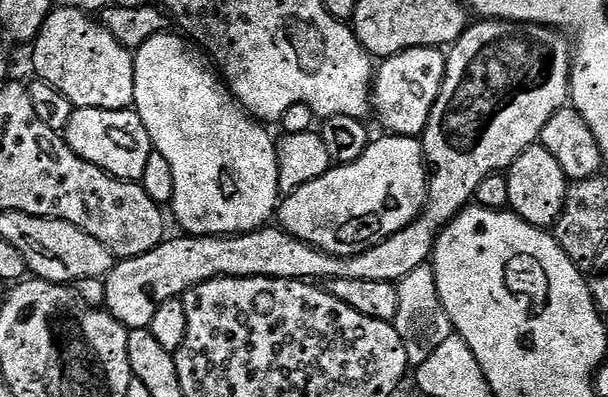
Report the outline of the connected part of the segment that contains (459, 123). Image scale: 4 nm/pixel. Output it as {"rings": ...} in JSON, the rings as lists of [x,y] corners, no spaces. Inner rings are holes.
{"rings":[[[480,20],[469,25],[464,35],[457,42],[452,43],[447,51],[446,57],[446,76],[442,80],[442,88],[438,92],[438,100],[434,104],[434,108],[430,112],[430,120],[426,124],[422,135],[422,145],[424,148],[424,156],[427,165],[430,167],[428,175],[428,197],[424,199],[424,208],[421,210],[409,226],[402,228],[398,232],[394,232],[394,236],[383,238],[381,242],[363,250],[361,254],[355,254],[349,258],[339,258],[333,254],[327,254],[321,250],[315,250],[310,244],[306,244],[302,240],[298,240],[293,234],[287,234],[283,228],[276,224],[265,224],[259,230],[251,230],[245,234],[229,234],[227,236],[217,236],[215,238],[197,238],[195,236],[179,236],[180,238],[169,237],[167,240],[155,246],[150,252],[146,252],[142,256],[134,256],[117,261],[113,265],[112,271],[108,273],[108,277],[103,279],[104,286],[104,302],[108,313],[114,316],[114,320],[118,320],[123,326],[127,326],[129,331],[147,330],[151,327],[154,320],[154,312],[158,312],[158,308],[162,304],[166,304],[166,300],[174,300],[188,293],[193,286],[209,282],[215,278],[291,278],[293,280],[320,280],[325,283],[330,280],[382,280],[383,282],[403,283],[406,278],[419,266],[425,265],[432,257],[432,250],[436,246],[436,237],[443,232],[444,227],[451,224],[459,214],[475,199],[478,184],[482,184],[482,180],[486,180],[486,176],[498,174],[507,171],[508,167],[514,164],[517,156],[523,152],[528,146],[537,145],[542,128],[546,128],[546,124],[550,120],[550,116],[554,116],[559,110],[565,109],[570,102],[570,91],[568,81],[572,75],[572,56],[574,46],[571,41],[561,31],[552,29],[551,26],[539,26],[533,22],[502,22],[499,20]]]}

